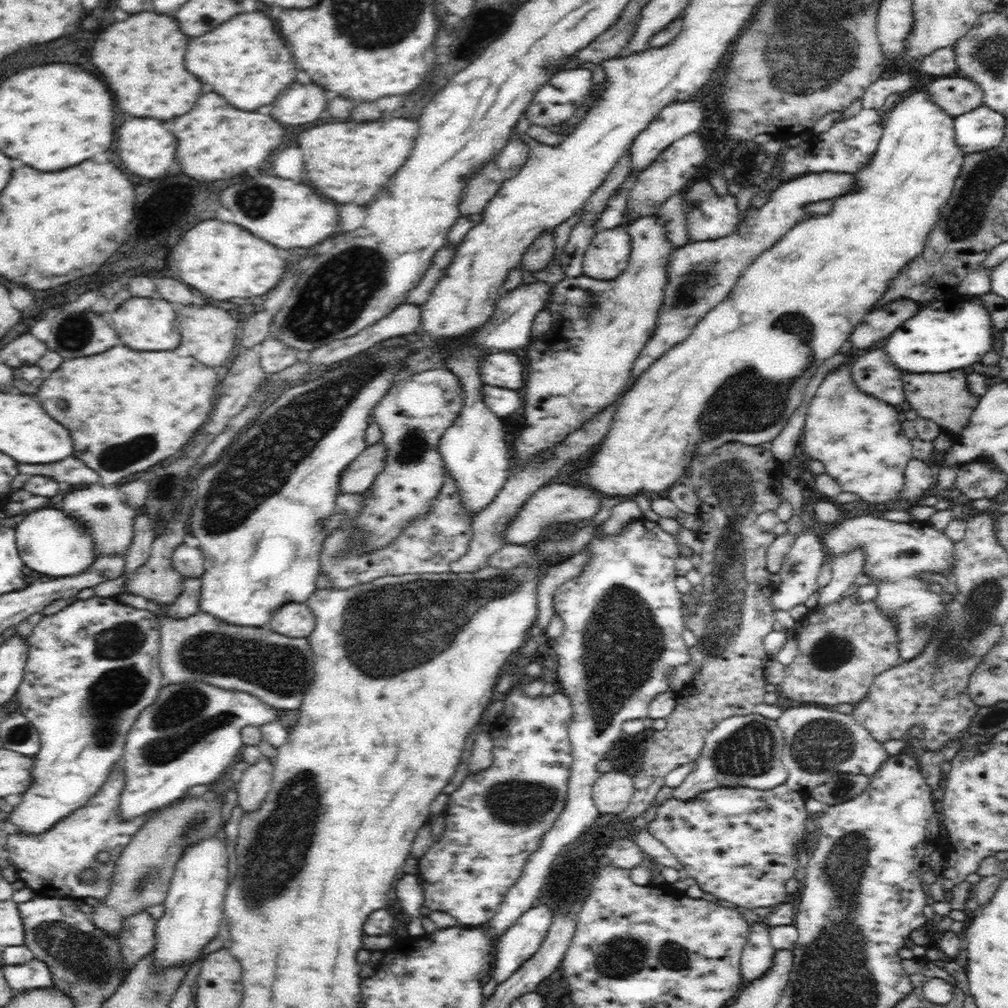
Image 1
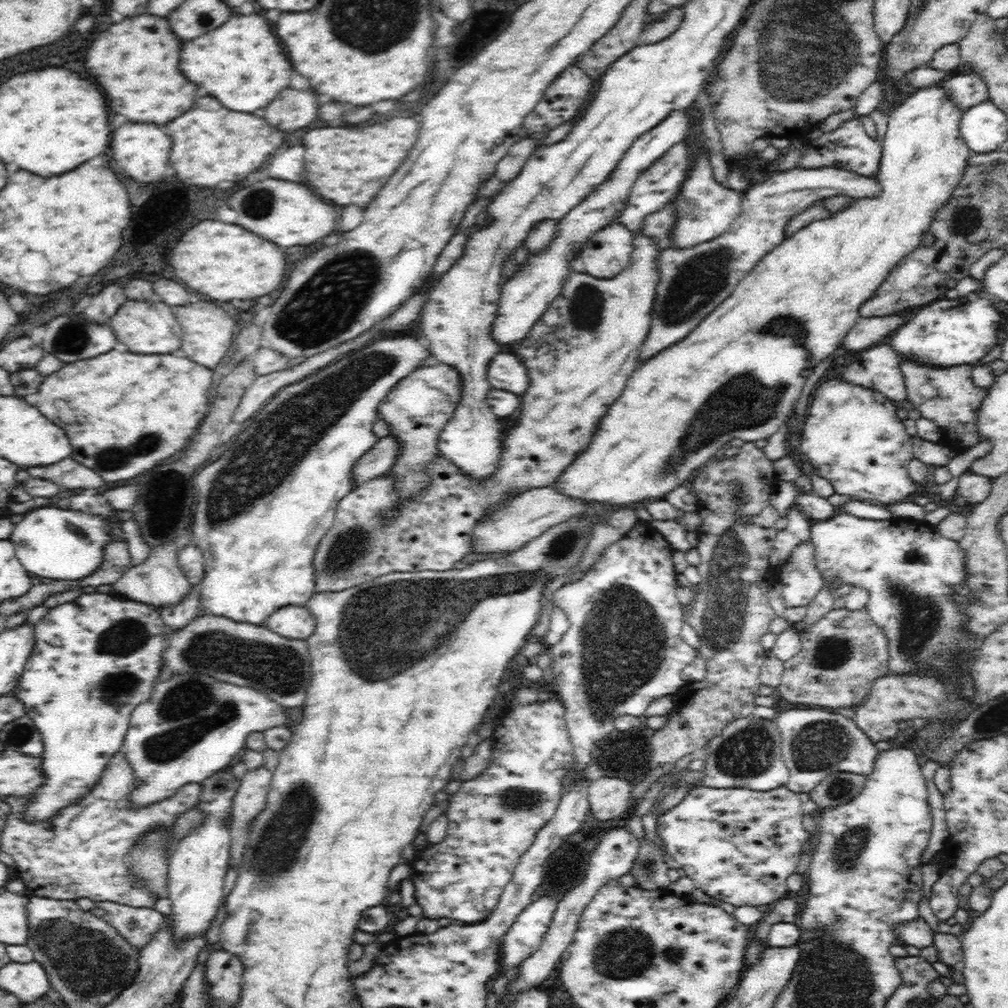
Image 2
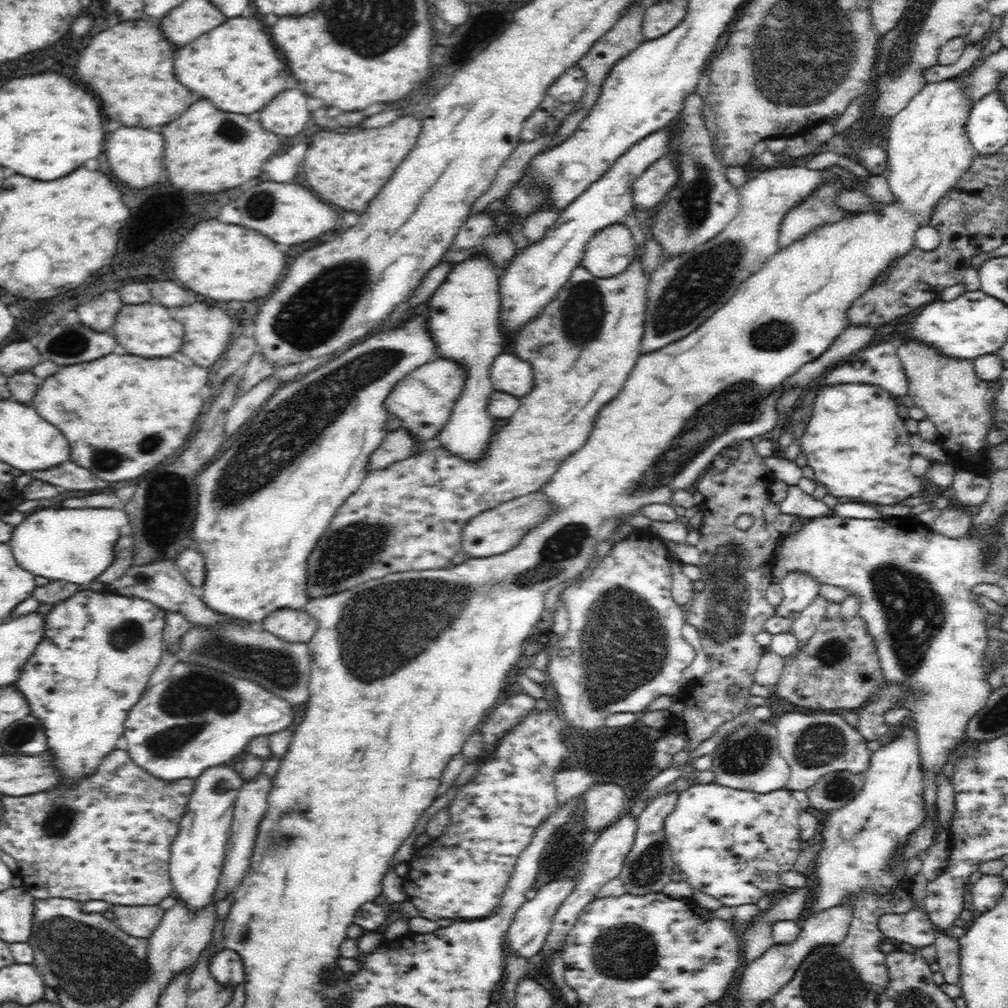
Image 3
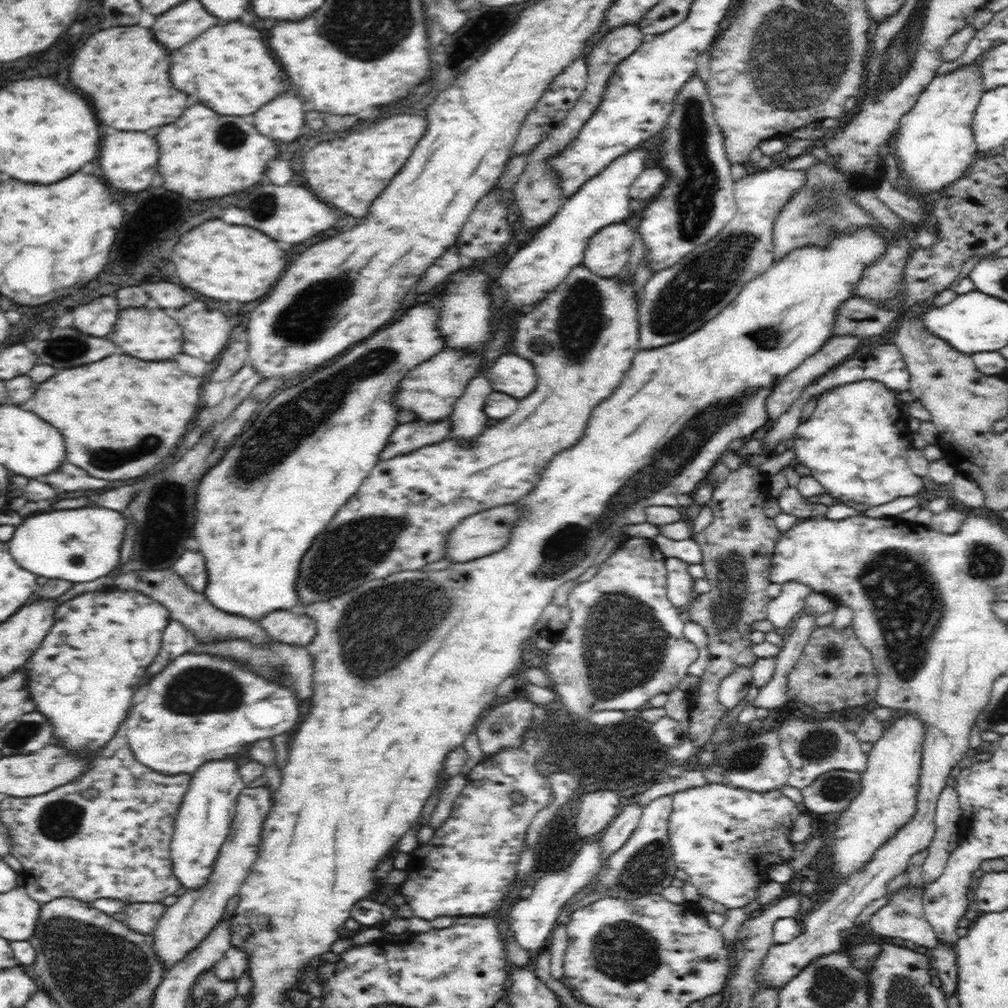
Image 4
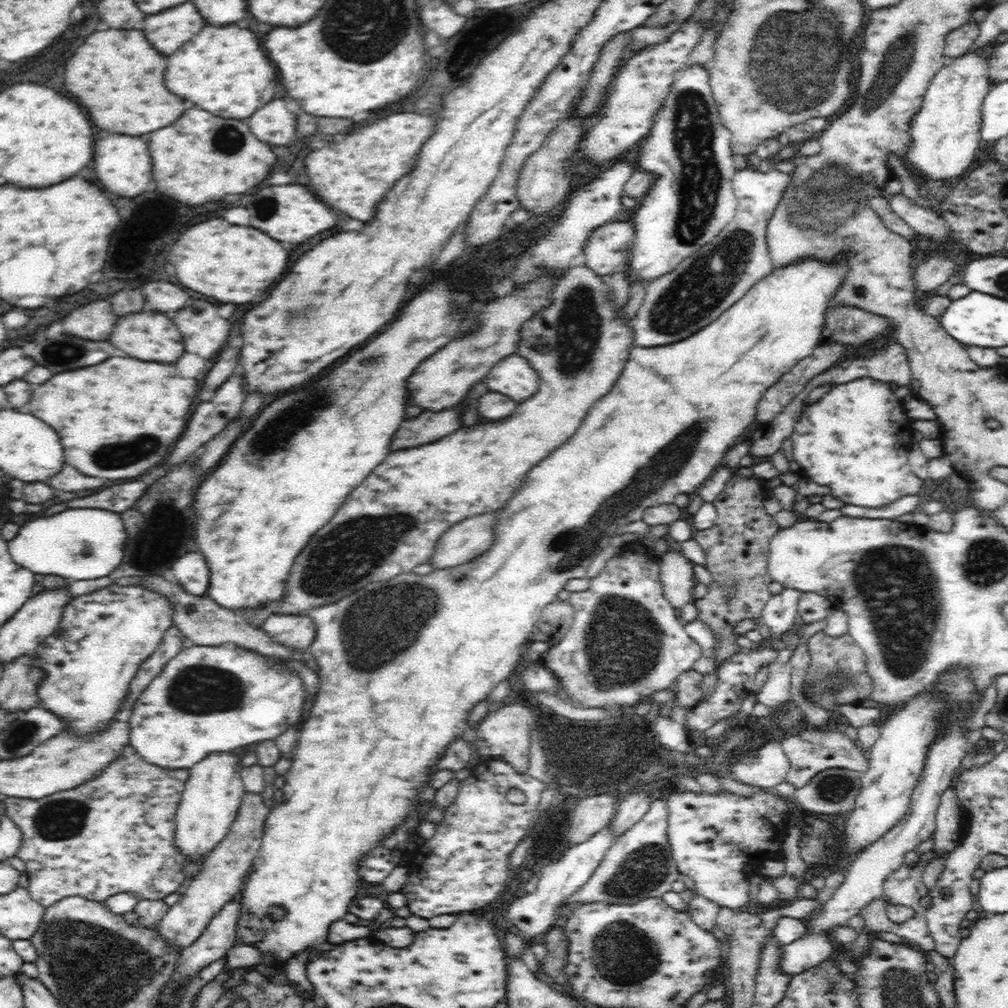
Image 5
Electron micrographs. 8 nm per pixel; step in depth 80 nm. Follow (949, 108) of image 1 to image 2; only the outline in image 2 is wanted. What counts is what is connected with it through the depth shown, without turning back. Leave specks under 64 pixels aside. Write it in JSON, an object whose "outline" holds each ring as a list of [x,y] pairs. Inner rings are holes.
{"outline":[[[955,73],[950,78],[942,80],[939,85],[947,90],[951,100],[963,112],[989,99],[987,83],[984,81],[984,77],[978,73],[965,75],[956,75]]]}

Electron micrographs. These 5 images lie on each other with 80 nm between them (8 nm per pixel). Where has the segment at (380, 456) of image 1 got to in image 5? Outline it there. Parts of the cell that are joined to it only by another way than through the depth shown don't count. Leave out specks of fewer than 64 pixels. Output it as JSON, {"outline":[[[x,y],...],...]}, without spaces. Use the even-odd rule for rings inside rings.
{"outline":[[[462,402],[442,412],[422,410],[418,416],[406,418],[402,422],[398,432],[394,434],[390,448],[400,450],[404,446],[414,448],[428,442],[436,442],[460,428],[462,412],[464,412]]]}

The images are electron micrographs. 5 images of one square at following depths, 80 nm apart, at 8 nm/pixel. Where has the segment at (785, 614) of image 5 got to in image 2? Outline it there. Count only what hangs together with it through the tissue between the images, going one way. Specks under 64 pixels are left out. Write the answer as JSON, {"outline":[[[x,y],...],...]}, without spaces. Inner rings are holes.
{"outline":[[[809,540],[800,542],[792,550],[787,563],[777,571],[777,582],[782,587],[784,607],[786,609],[806,607],[818,595],[818,592],[825,588],[824,581],[822,575],[816,569],[815,548]]]}

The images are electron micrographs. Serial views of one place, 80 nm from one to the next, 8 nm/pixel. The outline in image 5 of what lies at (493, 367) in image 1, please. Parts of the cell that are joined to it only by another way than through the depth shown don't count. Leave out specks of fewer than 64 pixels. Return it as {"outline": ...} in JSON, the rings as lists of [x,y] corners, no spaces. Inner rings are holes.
{"outline":[[[518,354],[507,356],[490,370],[486,384],[492,392],[502,392],[516,402],[524,402],[538,392],[538,374],[530,366]]]}

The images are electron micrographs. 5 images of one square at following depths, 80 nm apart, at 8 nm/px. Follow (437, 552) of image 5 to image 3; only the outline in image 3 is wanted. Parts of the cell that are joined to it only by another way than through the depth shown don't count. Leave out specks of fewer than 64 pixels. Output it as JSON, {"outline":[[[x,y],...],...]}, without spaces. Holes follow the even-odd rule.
{"outline":[[[536,491],[481,512],[480,515],[470,519],[462,529],[462,554],[466,554],[468,558],[484,558],[509,551],[520,542],[523,534],[549,517],[554,507],[545,500],[541,491]]]}

